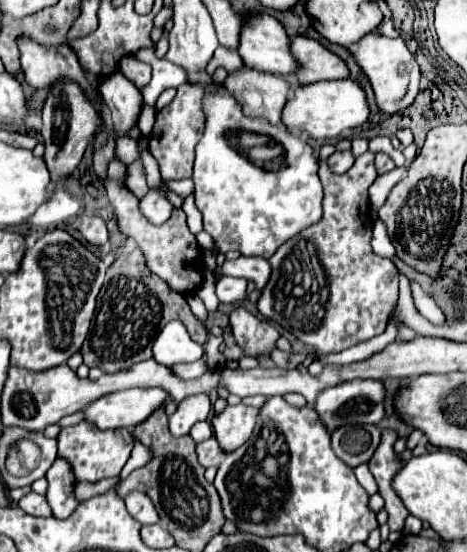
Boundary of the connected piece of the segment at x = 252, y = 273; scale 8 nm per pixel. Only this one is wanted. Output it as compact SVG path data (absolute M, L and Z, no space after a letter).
M241 255L235 260L226 260L225 263L217 267L223 275L245 278L247 281L253 281L257 287L263 287L269 279L271 267L267 259L261 259L259 256L246 257Z

